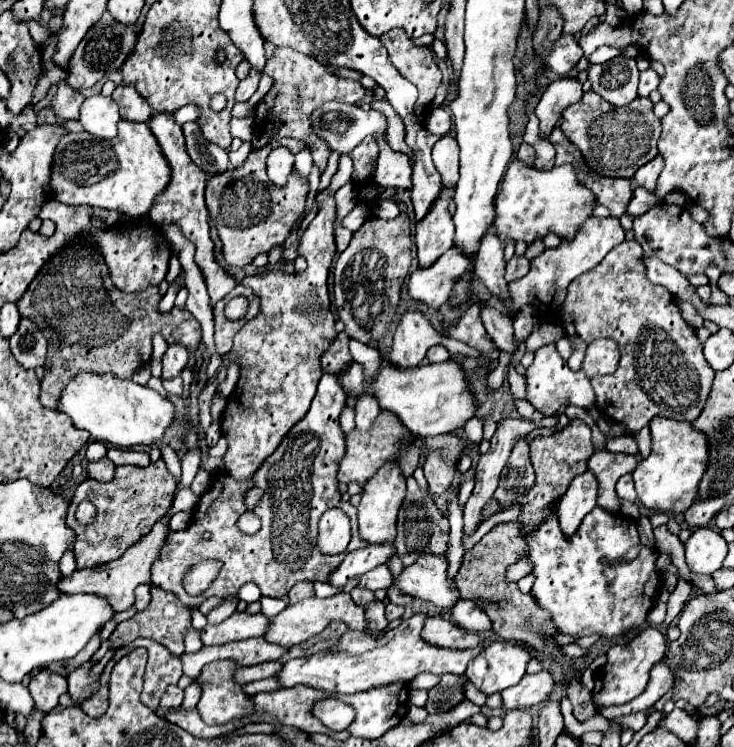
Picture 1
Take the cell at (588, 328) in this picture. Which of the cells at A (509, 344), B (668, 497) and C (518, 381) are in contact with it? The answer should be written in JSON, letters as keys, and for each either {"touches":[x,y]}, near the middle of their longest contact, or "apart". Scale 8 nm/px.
{"A":"apart","B":{"touches":[670,419]},"C":"apart"}

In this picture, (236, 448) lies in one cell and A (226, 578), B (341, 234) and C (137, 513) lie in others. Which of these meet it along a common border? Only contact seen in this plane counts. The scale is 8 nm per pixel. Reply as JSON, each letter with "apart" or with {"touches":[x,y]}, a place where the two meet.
{"A":{"touches":[290,427]},"B":{"touches":[334,238]},"C":"apart"}

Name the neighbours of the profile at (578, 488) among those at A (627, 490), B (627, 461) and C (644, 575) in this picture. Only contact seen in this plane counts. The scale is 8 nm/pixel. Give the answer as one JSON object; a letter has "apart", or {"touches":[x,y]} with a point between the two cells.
{"A":"apart","B":{"touches":[597,485]},"C":{"touches":[579,526]}}

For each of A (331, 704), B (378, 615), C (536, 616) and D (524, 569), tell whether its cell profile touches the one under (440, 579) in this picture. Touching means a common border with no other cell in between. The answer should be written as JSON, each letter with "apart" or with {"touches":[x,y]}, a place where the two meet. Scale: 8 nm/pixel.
{"A":"apart","B":"apart","C":{"touches":[457,588]},"D":"apart"}

